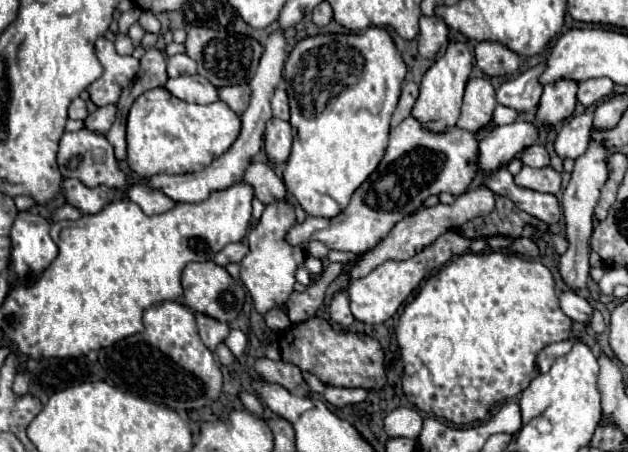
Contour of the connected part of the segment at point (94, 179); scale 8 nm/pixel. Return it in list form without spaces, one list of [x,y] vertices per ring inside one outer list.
[[[79,129],[73,133],[65,133],[59,143],[57,163],[59,163],[59,171],[63,177],[77,177],[83,183],[87,183],[87,187],[107,185],[107,187],[115,189],[129,181],[129,177],[119,169],[119,163],[113,155],[111,143],[105,139],[105,135],[95,133],[91,129]]]

